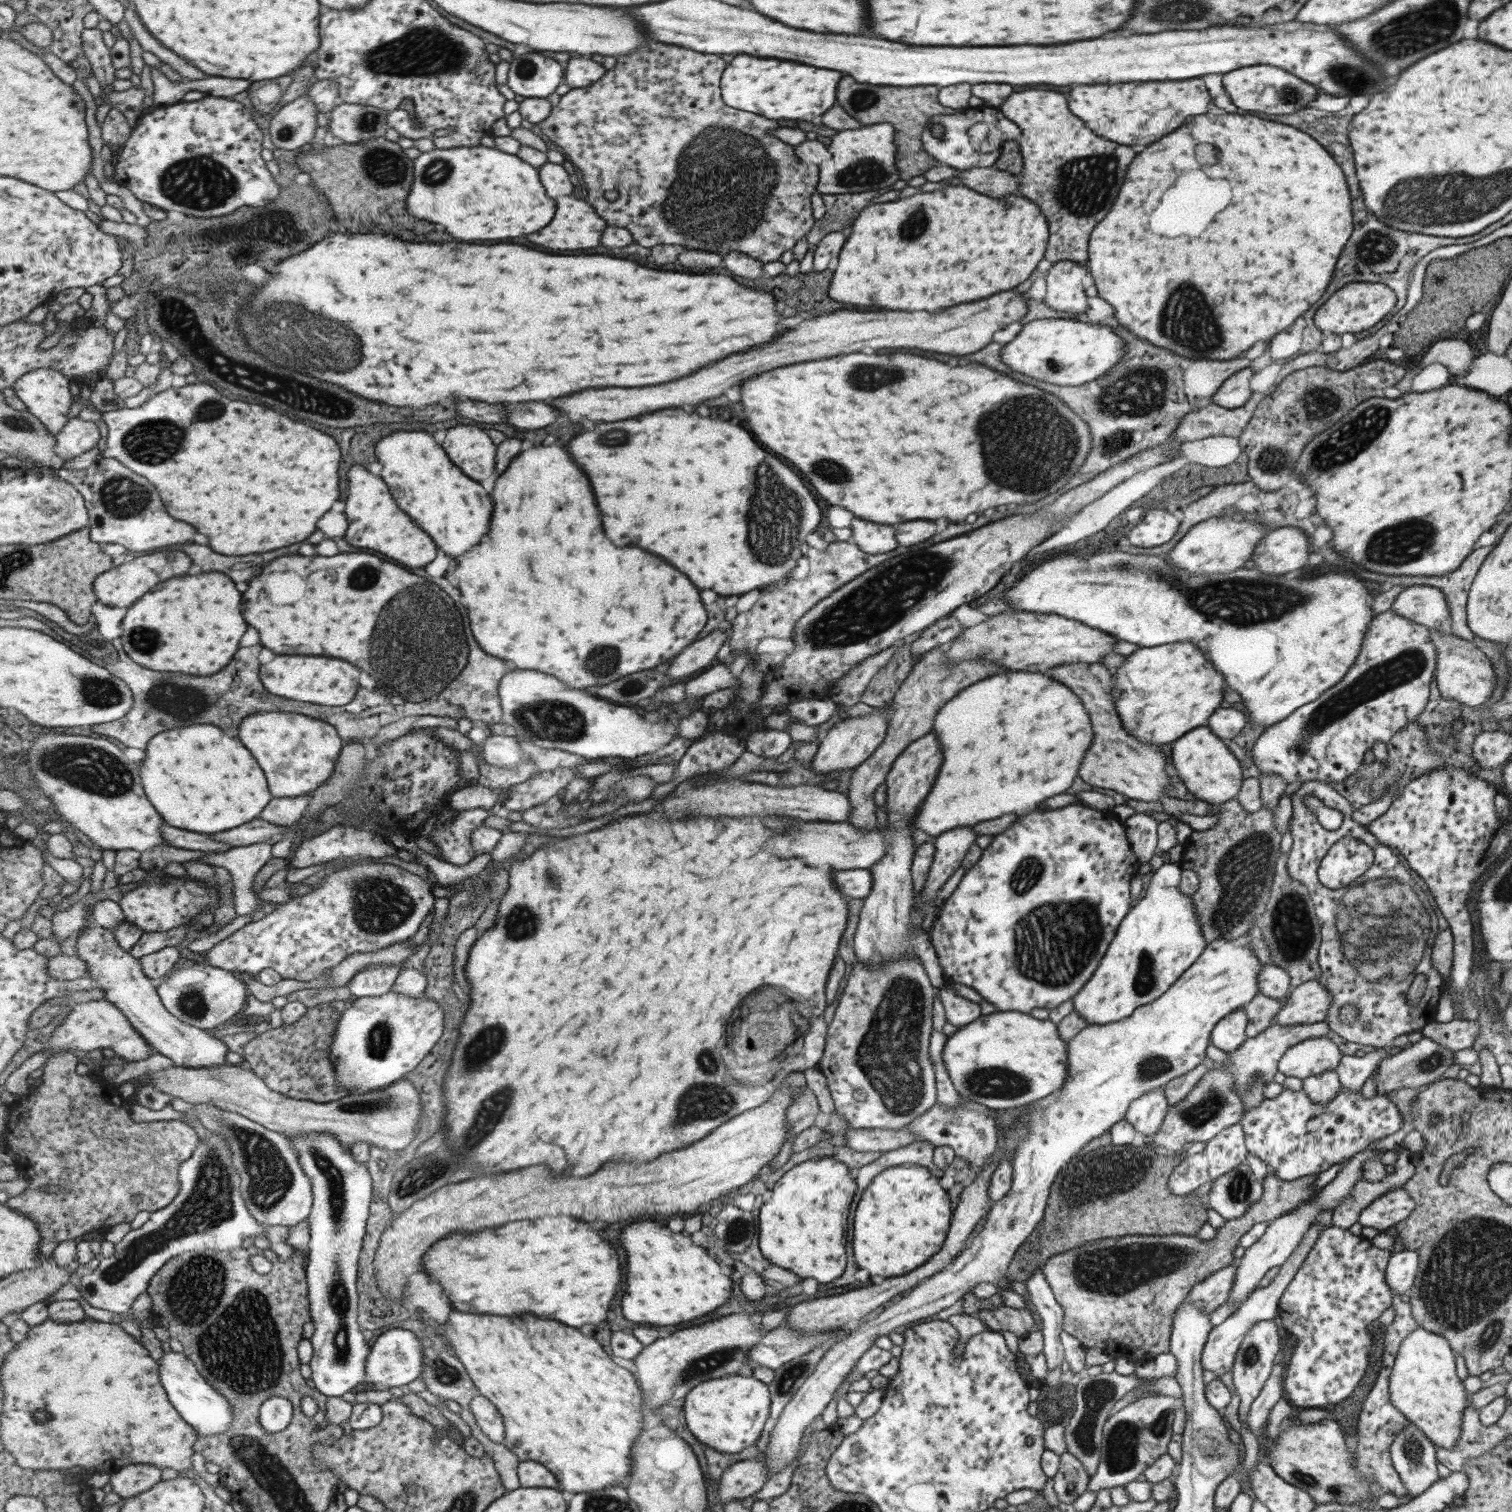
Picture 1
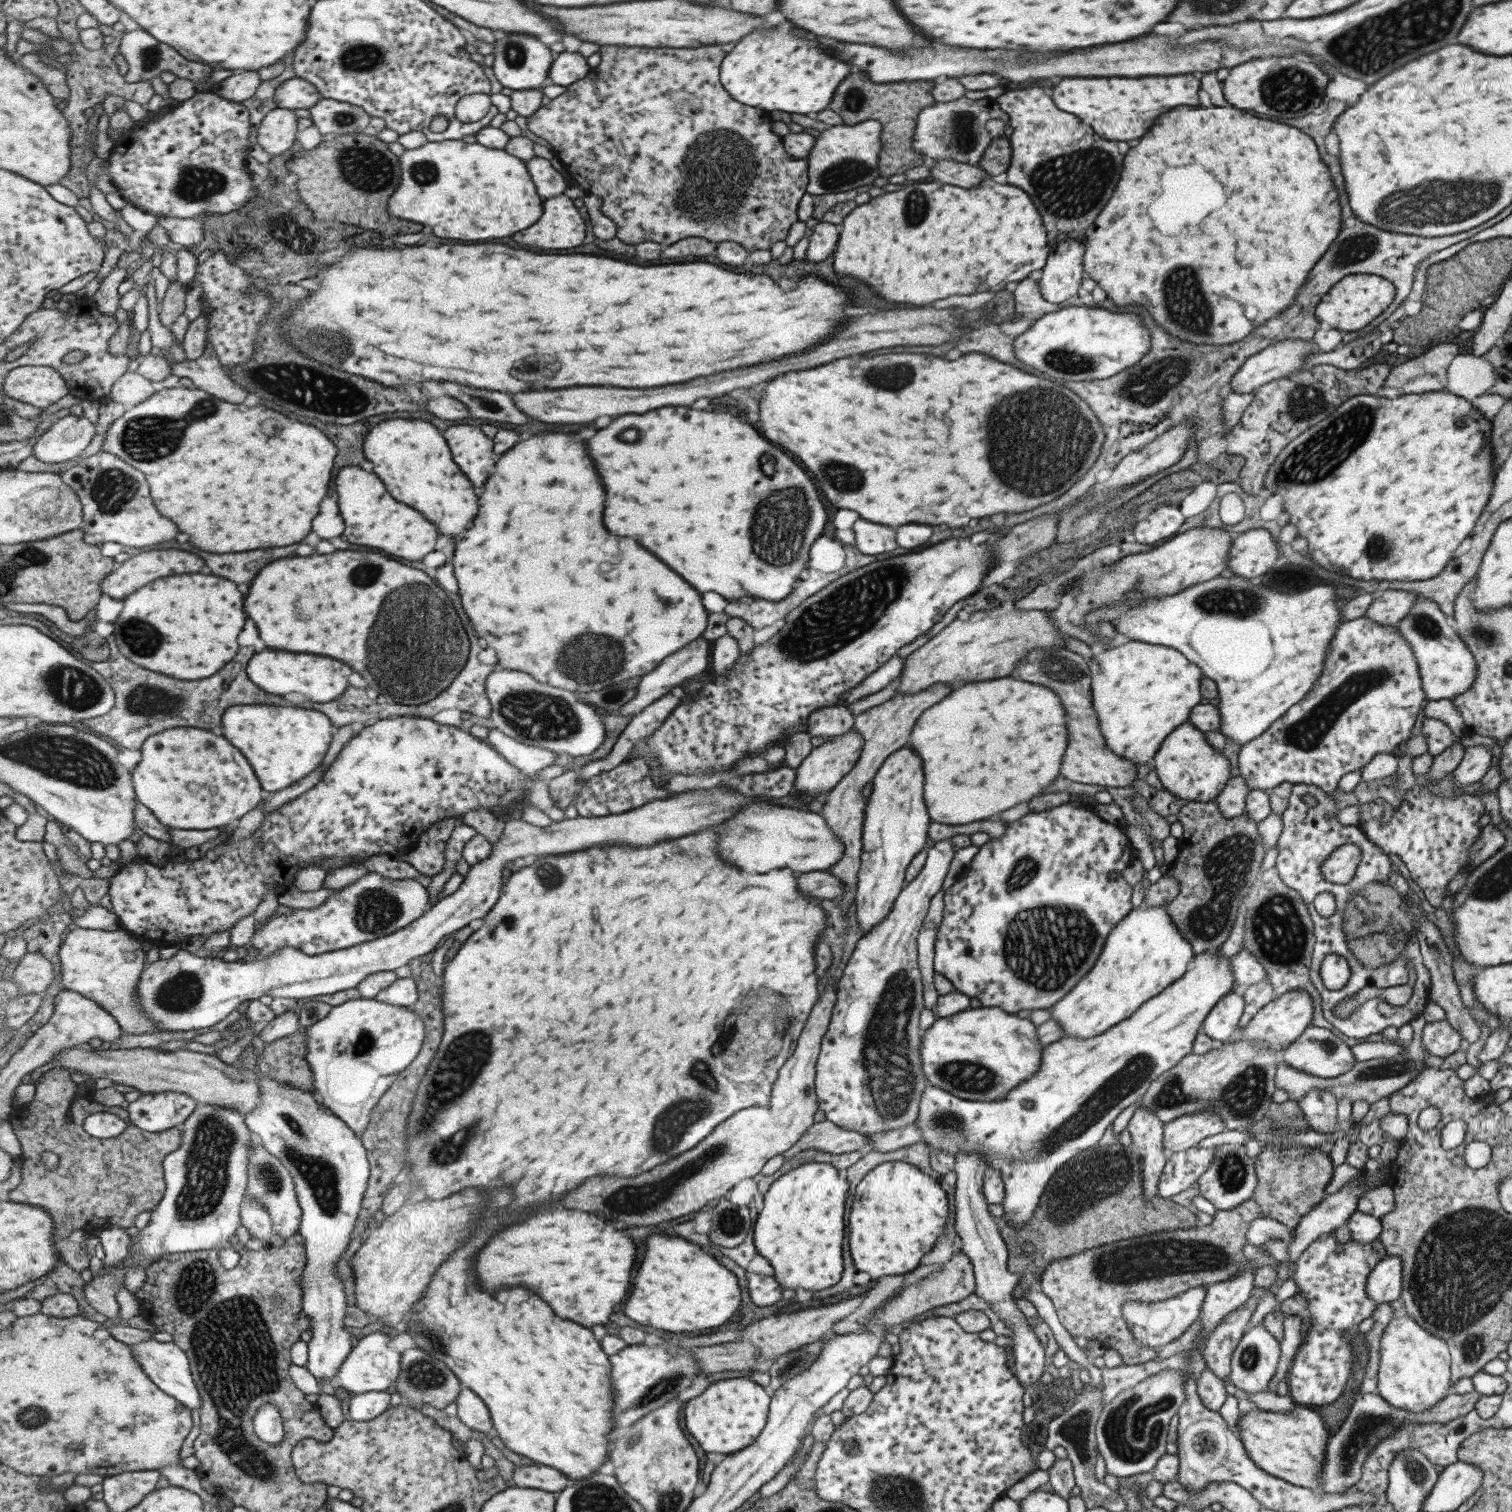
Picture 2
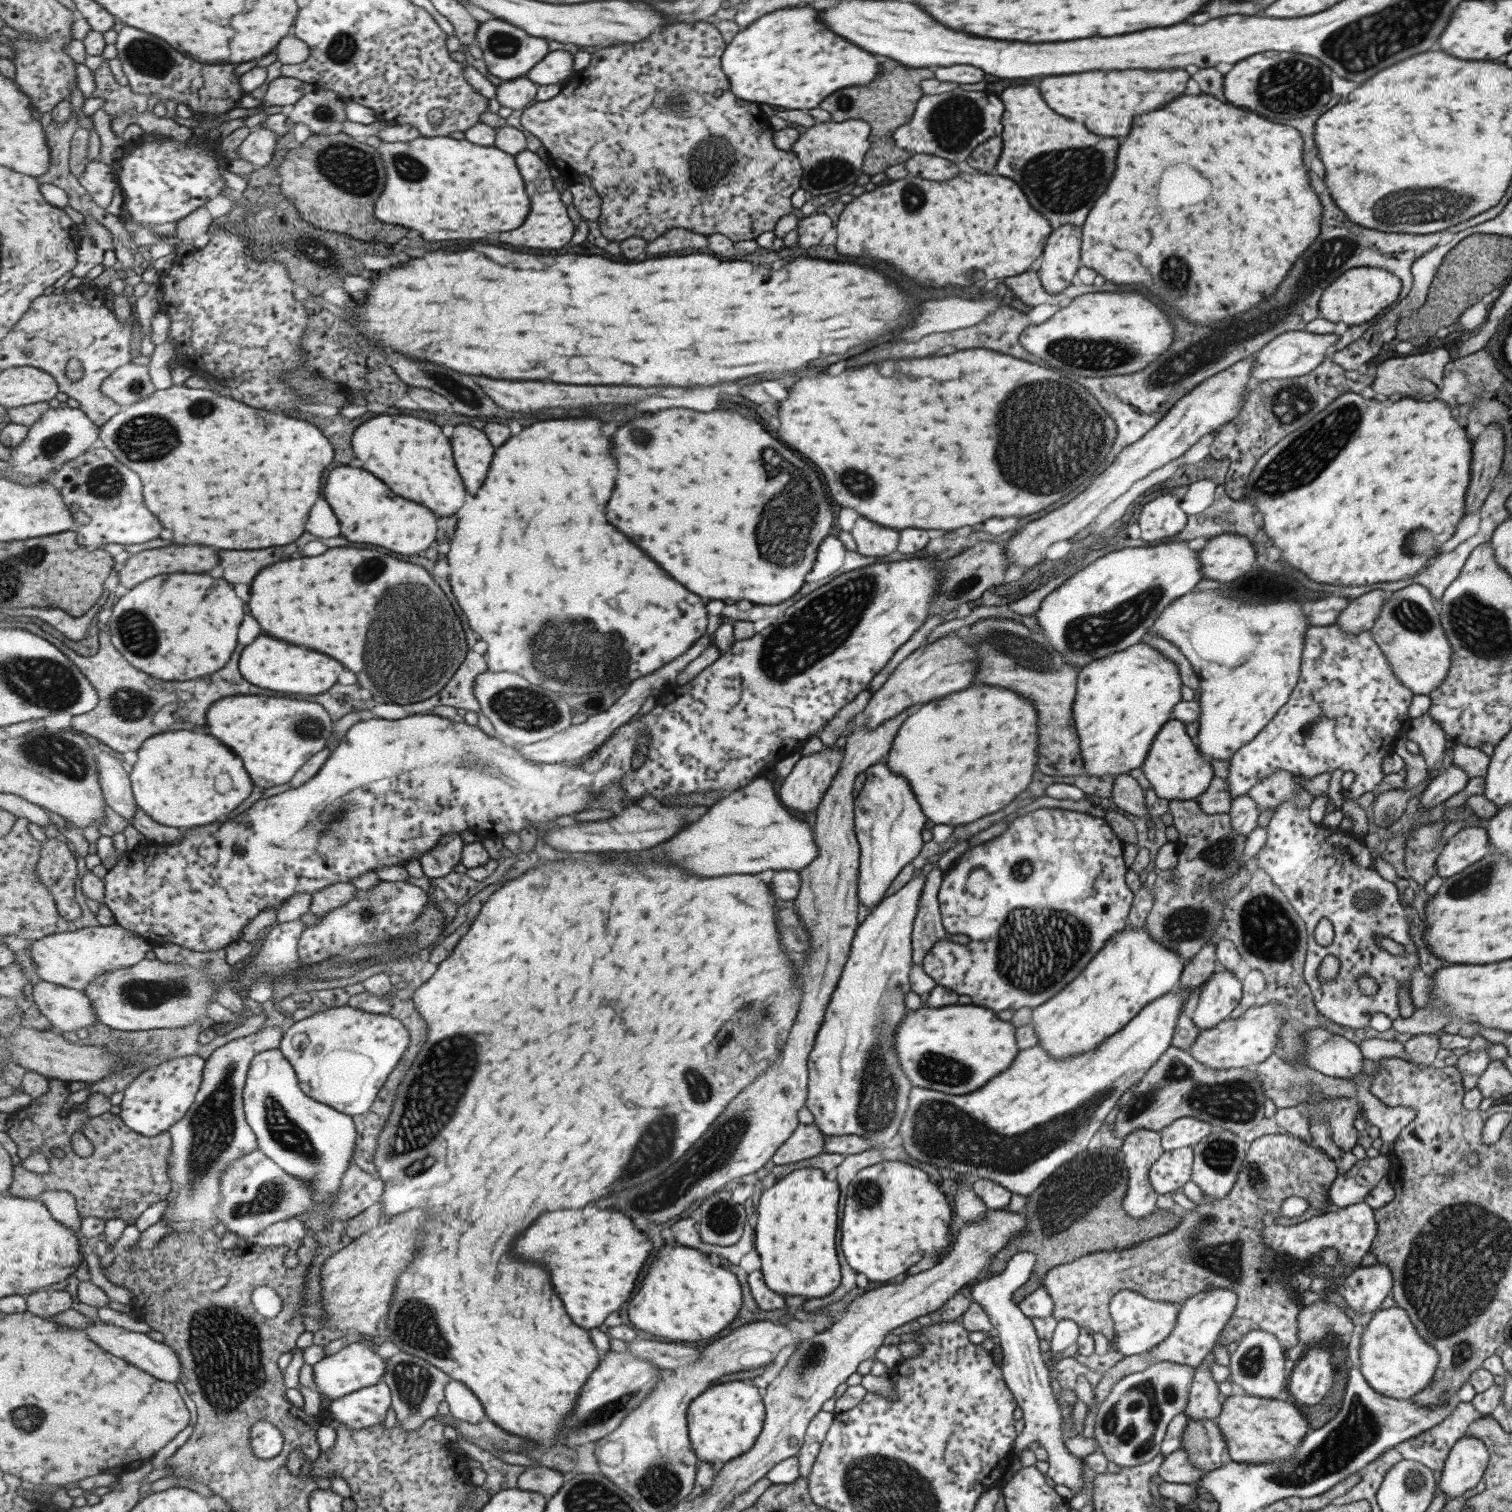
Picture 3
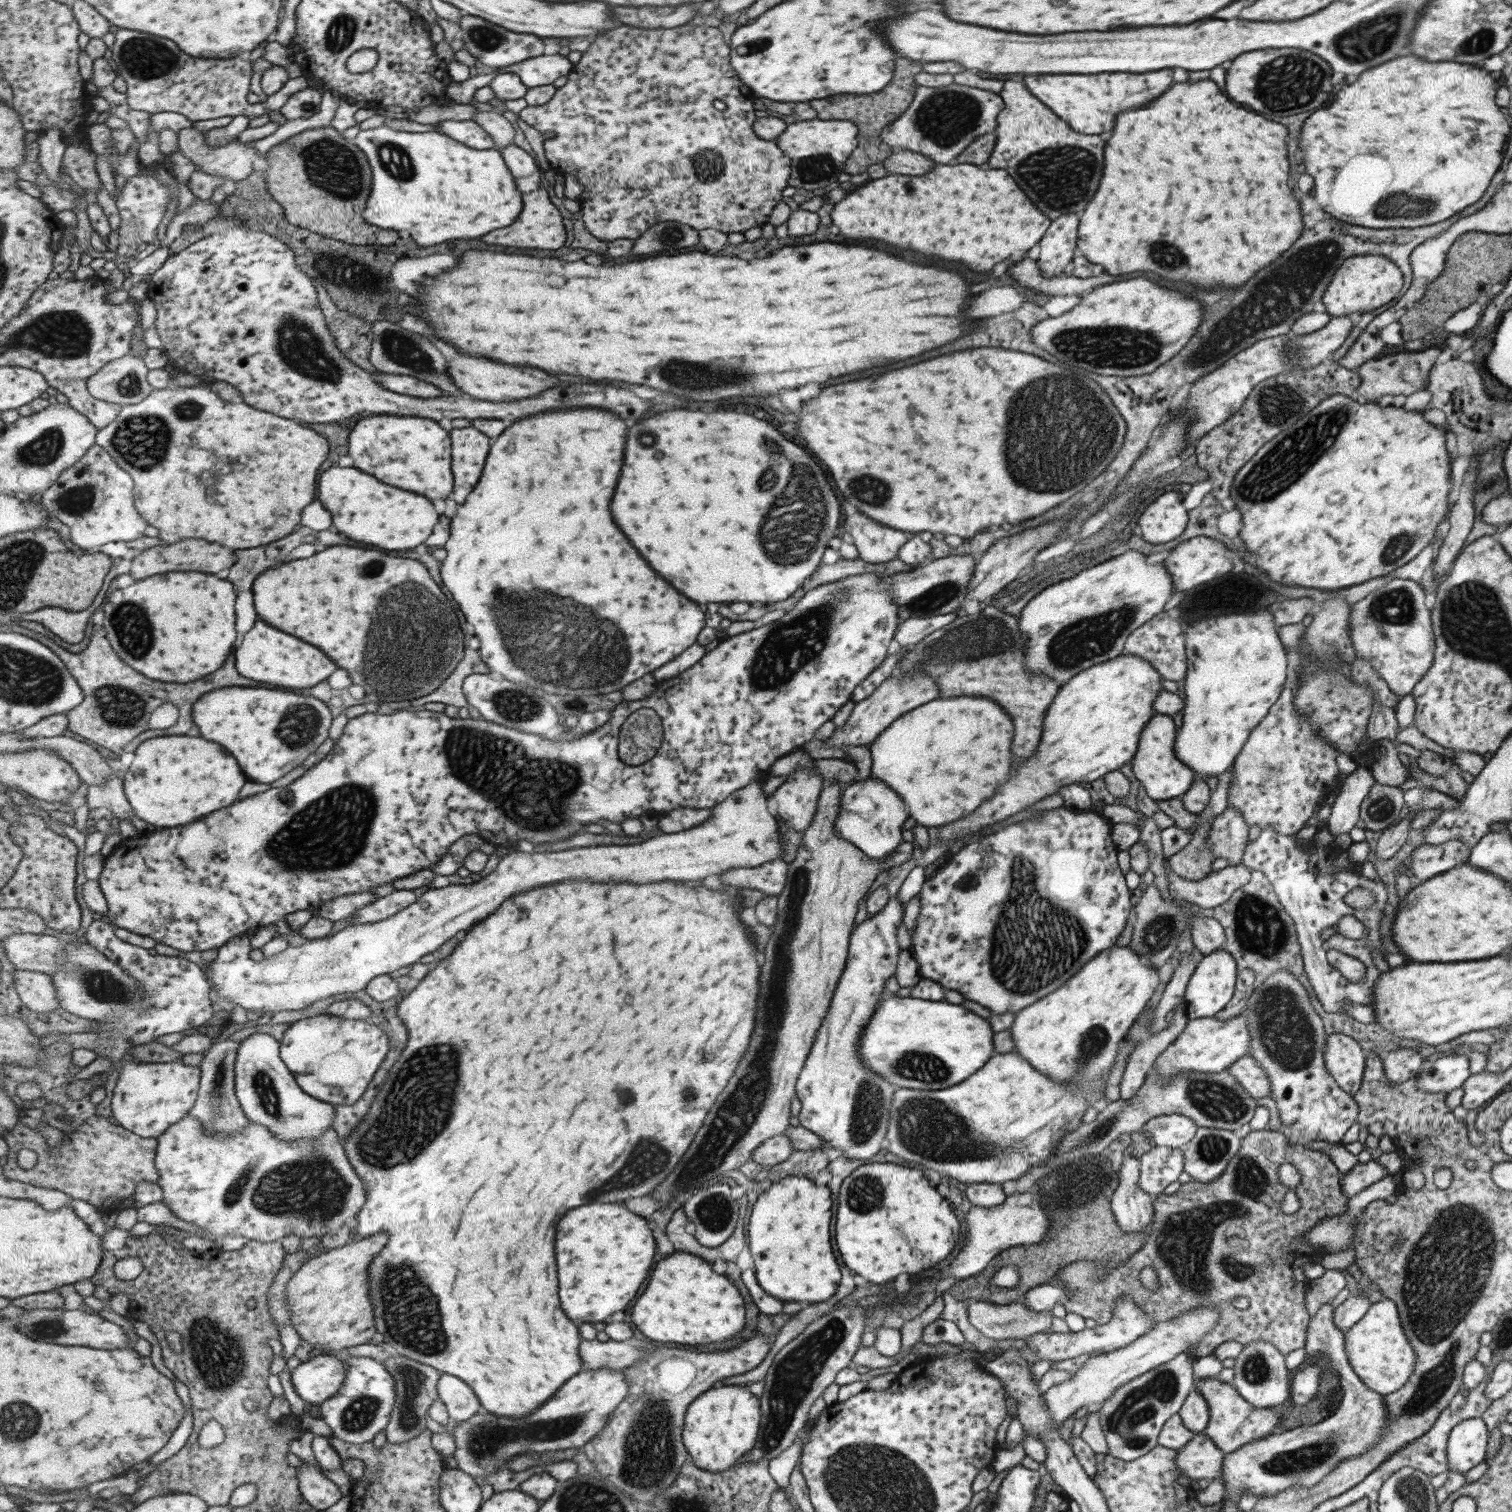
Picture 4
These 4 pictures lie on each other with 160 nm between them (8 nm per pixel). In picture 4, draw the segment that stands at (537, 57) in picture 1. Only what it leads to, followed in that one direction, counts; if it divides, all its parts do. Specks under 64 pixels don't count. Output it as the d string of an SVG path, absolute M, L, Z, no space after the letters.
M467 14L463 15L457 23L460 26L463 47L486 67L495 69L511 66L511 64L527 61L528 58L540 57L545 54L544 39L536 34L516 33L484 18Z

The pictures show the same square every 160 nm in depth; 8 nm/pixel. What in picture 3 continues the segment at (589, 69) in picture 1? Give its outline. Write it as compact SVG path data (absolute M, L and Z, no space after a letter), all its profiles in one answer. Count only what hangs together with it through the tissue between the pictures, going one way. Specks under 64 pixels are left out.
M551 51L527 76L539 85L565 84L575 74L575 58L568 51Z

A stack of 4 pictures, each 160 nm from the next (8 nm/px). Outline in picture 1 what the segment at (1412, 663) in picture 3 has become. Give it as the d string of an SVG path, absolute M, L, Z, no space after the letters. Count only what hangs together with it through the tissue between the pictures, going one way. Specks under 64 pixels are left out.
M1428 629L1429 641L1435 649L1435 663L1437 666L1433 672L1435 686L1443 700L1455 700L1463 706L1476 708L1487 702L1493 690L1495 690L1495 674L1489 660L1481 653L1472 642L1457 638L1452 633Z

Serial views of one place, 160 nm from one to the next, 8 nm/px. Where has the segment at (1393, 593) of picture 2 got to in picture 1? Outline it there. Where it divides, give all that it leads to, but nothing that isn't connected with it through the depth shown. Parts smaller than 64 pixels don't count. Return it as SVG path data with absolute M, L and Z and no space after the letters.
M1417 585L1405 587L1393 599L1390 611L1429 629L1450 633L1448 608L1438 588Z

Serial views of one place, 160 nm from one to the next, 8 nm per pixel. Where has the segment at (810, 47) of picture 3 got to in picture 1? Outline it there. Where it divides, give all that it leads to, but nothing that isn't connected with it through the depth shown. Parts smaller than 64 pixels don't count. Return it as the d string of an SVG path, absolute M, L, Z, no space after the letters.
M738 54L725 66L721 77L721 98L737 110L753 114L765 114L765 118L778 120L817 121L829 106L835 104L835 88L839 72L805 66L799 62L787 62L778 58L753 58L753 55Z

